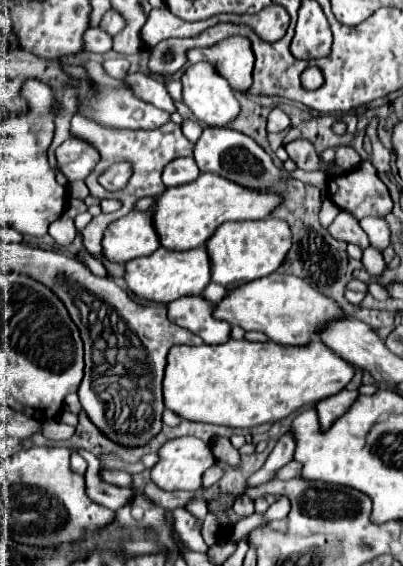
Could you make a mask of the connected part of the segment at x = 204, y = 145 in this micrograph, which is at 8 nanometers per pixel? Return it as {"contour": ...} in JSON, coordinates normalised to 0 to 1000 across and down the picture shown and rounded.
{"contour":[[[509,226],[499,244],[484,254],[484,286],[499,304],[529,304],[543,307],[563,318],[578,318],[598,329],[613,332],[638,332],[638,336],[667,336],[682,332],[697,318],[712,314],[742,314],[752,304],[702,304],[692,300],[672,276],[618,240],[578,230],[578,226]]]}

